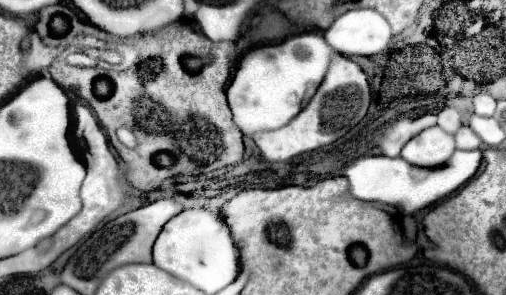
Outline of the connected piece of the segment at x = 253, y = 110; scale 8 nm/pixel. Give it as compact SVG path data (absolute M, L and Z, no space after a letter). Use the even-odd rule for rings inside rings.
M320 34L292 36L280 44L248 48L236 68L232 84L228 86L228 102L234 114L234 122L244 136L254 136L256 132L276 130L292 120L316 94L332 56L332 48L324 42Z

